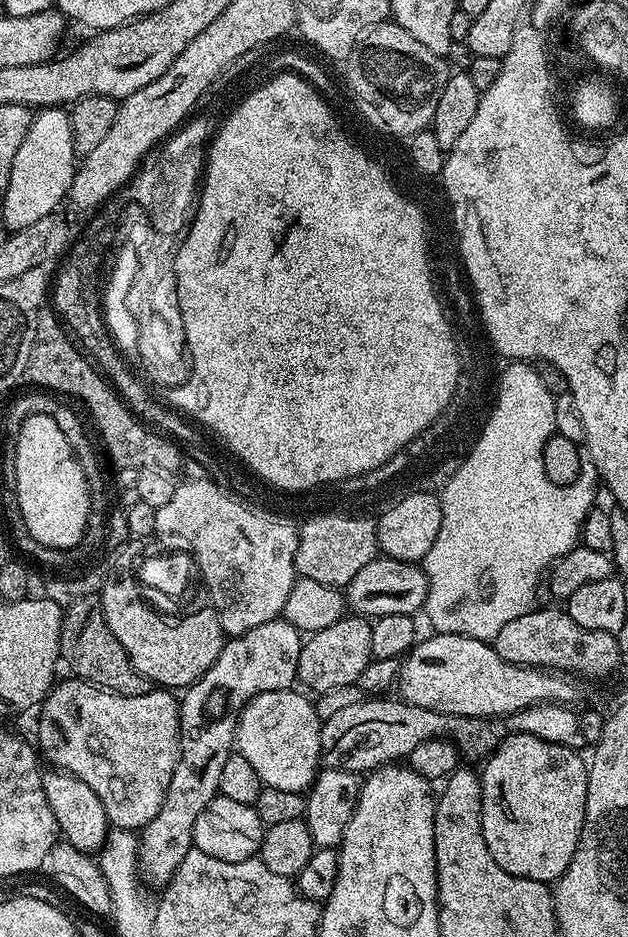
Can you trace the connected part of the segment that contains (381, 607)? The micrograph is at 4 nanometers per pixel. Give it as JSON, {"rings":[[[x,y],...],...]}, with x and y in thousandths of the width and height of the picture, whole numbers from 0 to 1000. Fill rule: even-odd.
{"rings":[[[610,591],[591,598],[546,629],[553,648],[565,656],[597,660],[615,655],[646,655],[656,657],[675,648],[682,633],[682,618],[669,602],[629,598]]]}

